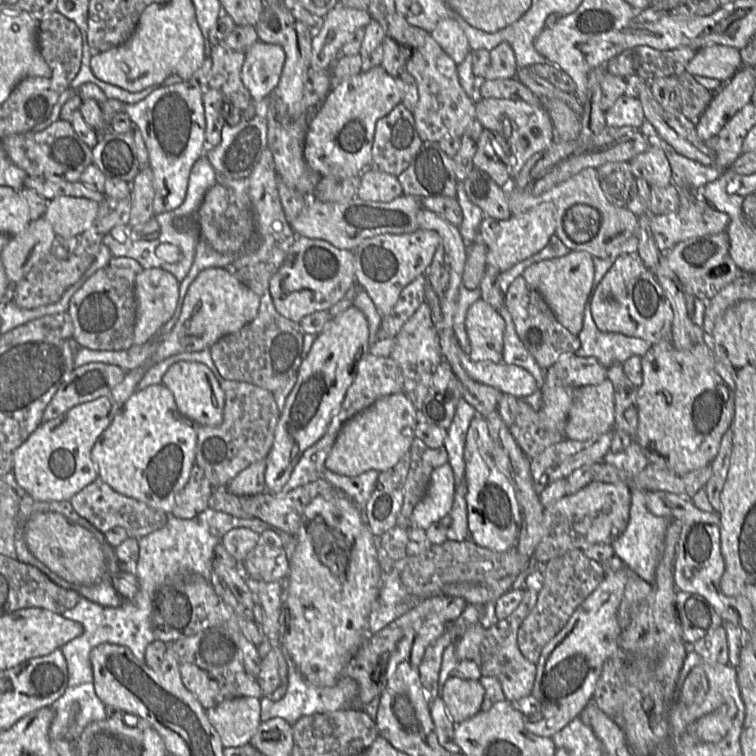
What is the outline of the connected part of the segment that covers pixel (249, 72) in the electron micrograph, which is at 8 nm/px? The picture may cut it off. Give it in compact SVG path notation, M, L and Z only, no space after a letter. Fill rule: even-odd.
M257 40L246 51L241 80L252 101L259 102L270 96L279 82L284 62L285 52L278 44Z

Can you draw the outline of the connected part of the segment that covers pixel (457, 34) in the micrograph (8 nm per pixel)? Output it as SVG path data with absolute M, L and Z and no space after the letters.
M441 19L431 36L457 65L471 52L467 36L455 20Z

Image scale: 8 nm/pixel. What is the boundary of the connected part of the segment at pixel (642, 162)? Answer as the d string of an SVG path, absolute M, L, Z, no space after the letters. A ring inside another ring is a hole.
M650 146L631 159L629 164L634 177L644 179L650 187L672 184L672 169L666 153L660 147Z

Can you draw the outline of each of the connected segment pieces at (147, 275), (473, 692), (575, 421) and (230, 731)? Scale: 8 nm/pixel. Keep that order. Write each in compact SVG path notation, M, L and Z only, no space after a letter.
M161 268L137 273L133 345L144 344L173 316L178 305L179 286L175 276Z
M449 677L441 692L446 710L455 724L461 723L481 710L485 689L479 680Z
M611 381L575 390L565 426L567 439L585 441L614 429L615 404Z
M239 697L225 700L206 710L208 719L218 732L224 748L249 743L261 723L260 698Z

